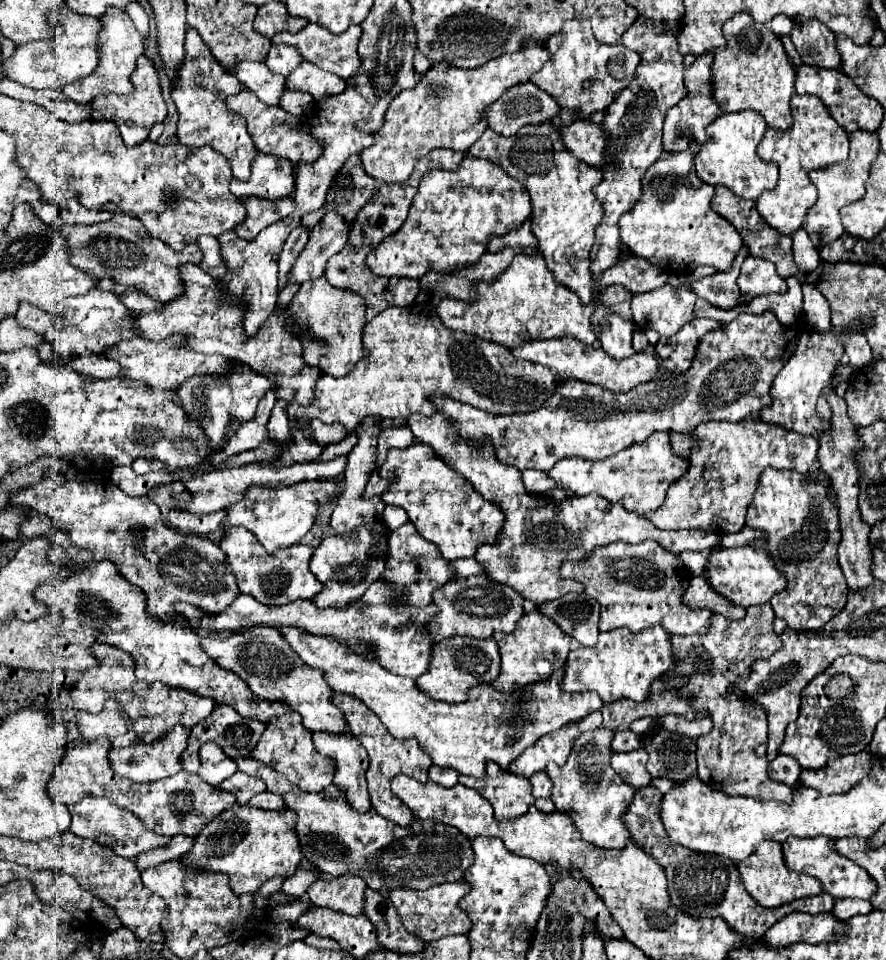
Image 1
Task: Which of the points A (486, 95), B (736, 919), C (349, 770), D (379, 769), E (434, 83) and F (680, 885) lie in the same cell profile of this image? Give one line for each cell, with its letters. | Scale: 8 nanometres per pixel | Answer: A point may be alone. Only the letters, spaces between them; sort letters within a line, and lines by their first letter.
A E
B F
C
D

